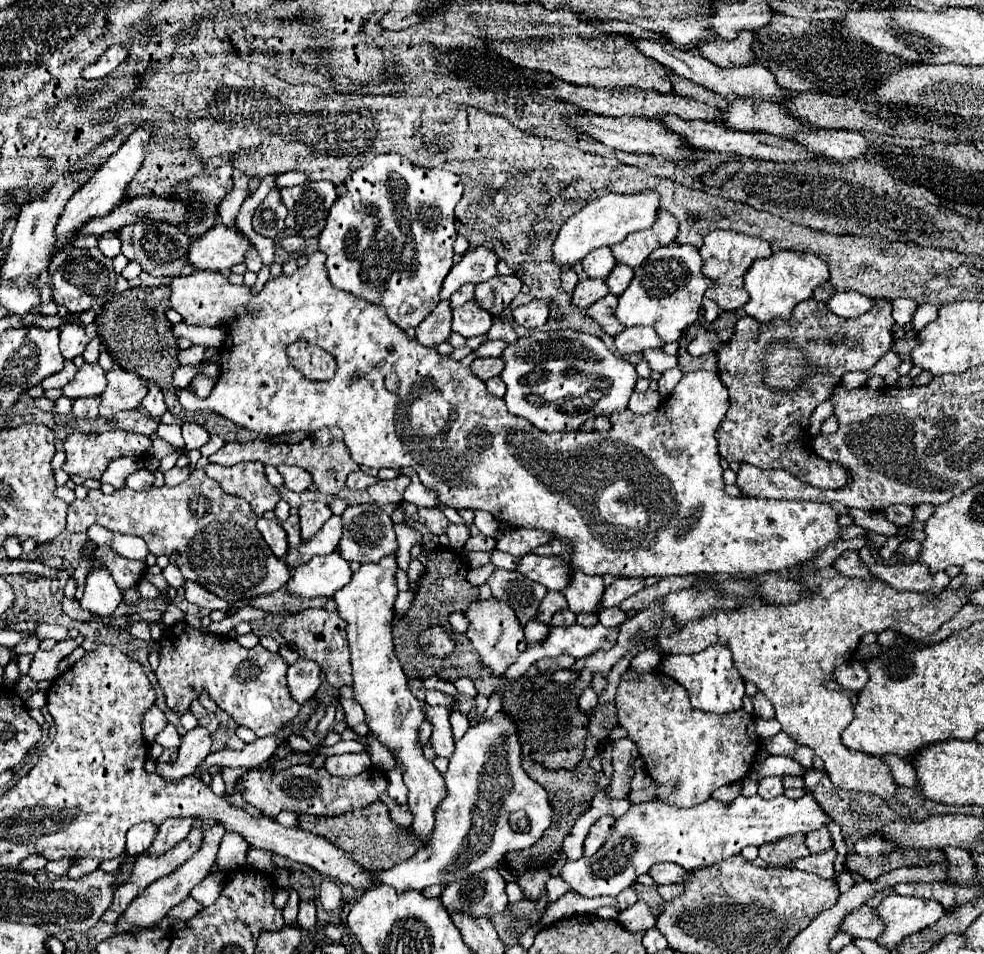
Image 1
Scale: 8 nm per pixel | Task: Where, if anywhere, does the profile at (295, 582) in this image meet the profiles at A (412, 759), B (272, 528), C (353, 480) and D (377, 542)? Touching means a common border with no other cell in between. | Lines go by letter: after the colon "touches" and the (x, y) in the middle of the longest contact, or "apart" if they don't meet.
A: touches (343, 586)
B: apart
C: apart
D: touches (342, 554)

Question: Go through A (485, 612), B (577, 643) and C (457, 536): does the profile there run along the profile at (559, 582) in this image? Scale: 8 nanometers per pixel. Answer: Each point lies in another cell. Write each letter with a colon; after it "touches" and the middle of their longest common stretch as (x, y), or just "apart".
A: apart
B: apart
C: apart

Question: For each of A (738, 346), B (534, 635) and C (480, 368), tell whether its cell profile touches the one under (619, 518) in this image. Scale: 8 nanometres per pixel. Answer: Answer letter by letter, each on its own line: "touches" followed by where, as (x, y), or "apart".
A: touches (725, 414)
B: apart
C: touches (475, 374)

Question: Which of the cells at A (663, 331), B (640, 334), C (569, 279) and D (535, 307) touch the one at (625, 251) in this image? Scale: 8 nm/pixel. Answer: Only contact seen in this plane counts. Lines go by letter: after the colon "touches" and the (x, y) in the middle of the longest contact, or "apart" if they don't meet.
A: touches (651, 253)
B: apart
C: apart
D: apart

